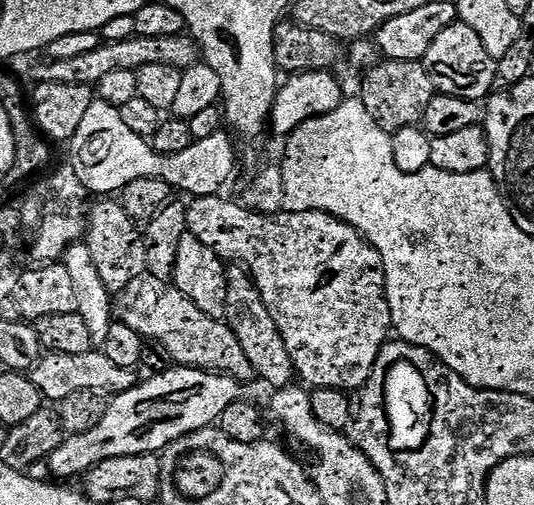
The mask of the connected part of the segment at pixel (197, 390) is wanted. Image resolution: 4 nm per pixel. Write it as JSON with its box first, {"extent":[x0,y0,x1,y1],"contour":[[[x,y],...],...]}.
{"extent":[47,366,242,482],"contour":[[[172,366],[165,372],[158,372],[148,378],[150,380],[142,379],[131,390],[112,397],[108,401],[99,426],[95,426],[78,436],[66,436],[62,440],[61,445],[49,455],[47,461],[50,474],[58,476],[58,478],[53,478],[61,482],[69,482],[72,476],[84,477],[85,473],[91,471],[96,464],[104,460],[138,456],[148,452],[160,454],[179,438],[216,425],[221,419],[223,410],[227,410],[227,406],[234,404],[242,395],[242,385],[232,376],[223,376],[219,372],[206,372],[203,368]]]}

